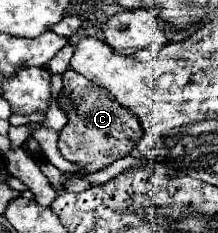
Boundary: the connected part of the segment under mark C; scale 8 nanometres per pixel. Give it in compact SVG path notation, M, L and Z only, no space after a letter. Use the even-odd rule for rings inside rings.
M73 72L63 74L63 90L73 102L77 104L77 110L69 114L67 126L59 132L59 150L61 154L81 166L85 174L93 174L97 170L107 168L111 162L129 156L129 152L135 148L137 140L143 136L143 128L139 120L129 114L105 88L99 88L97 84L89 82L85 76ZM91 88L95 88L91 92Z

